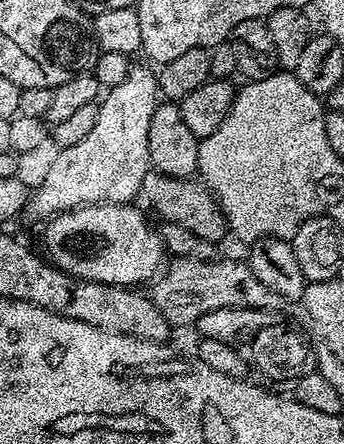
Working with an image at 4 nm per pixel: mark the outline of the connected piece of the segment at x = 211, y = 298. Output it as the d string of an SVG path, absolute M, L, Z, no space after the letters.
M176 257L161 270L152 288L154 290L149 290L148 296L156 303L156 307L160 307L160 315L164 315L164 319L168 319L174 327L193 326L200 315L217 309L267 309L281 313L295 323L310 321L308 311L302 304L284 299L284 295L276 295L276 291L264 287L264 283L260 283L260 279L252 275L245 260L197 261L191 257Z

